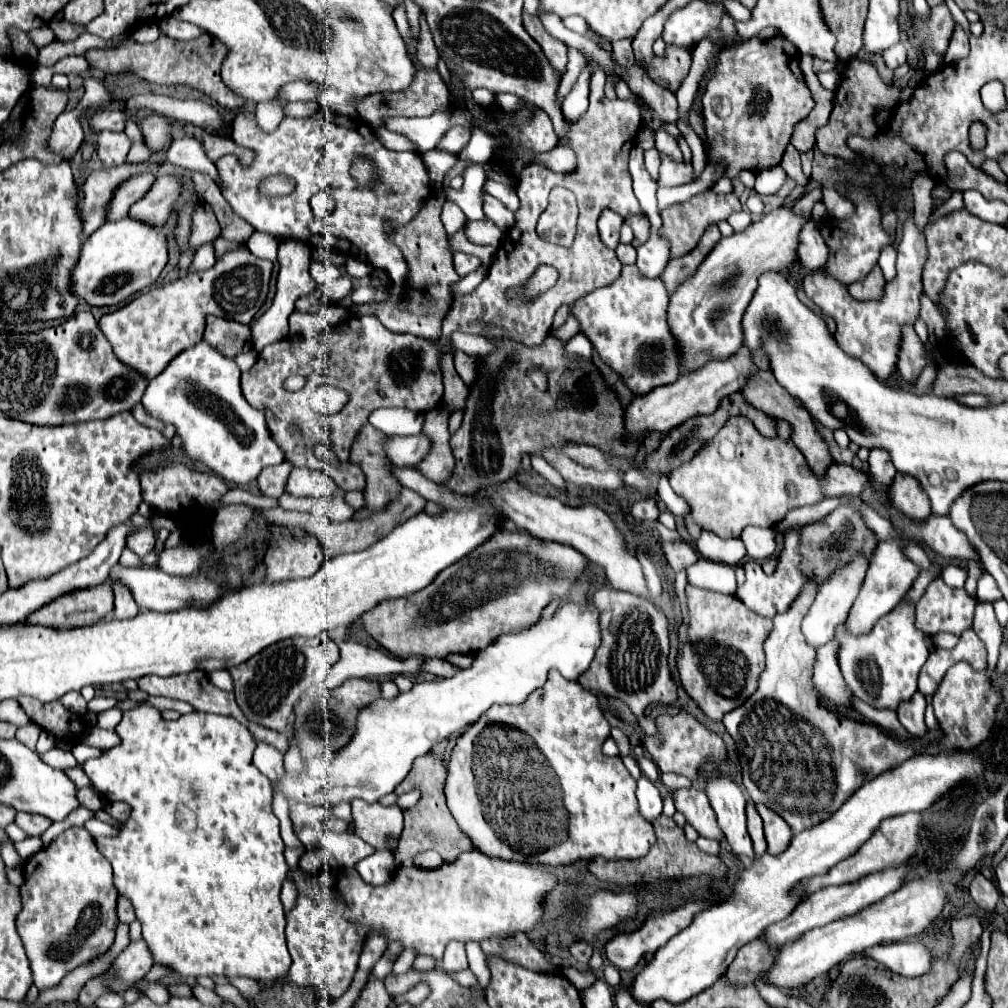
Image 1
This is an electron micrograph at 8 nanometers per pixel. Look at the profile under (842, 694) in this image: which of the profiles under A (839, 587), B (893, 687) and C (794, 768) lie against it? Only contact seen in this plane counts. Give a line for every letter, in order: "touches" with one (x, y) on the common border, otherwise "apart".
A: touches (826, 643)
B: touches (841, 670)
C: touches (812, 685)

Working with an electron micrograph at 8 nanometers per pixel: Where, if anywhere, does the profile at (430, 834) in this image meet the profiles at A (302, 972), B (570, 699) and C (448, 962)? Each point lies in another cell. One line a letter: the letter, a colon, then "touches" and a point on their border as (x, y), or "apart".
A: touches (459, 856)
B: touches (452, 814)
C: apart

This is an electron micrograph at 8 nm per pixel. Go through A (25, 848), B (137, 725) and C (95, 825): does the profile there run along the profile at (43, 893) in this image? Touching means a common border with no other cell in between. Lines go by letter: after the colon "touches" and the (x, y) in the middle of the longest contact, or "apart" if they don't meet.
A: touches (33, 854)
B: touches (108, 862)
C: touches (88, 831)

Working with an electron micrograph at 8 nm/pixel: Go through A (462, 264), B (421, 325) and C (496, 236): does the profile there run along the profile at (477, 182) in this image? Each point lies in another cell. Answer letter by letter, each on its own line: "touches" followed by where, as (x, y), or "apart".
A: apart
B: touches (444, 193)
C: touches (476, 219)

